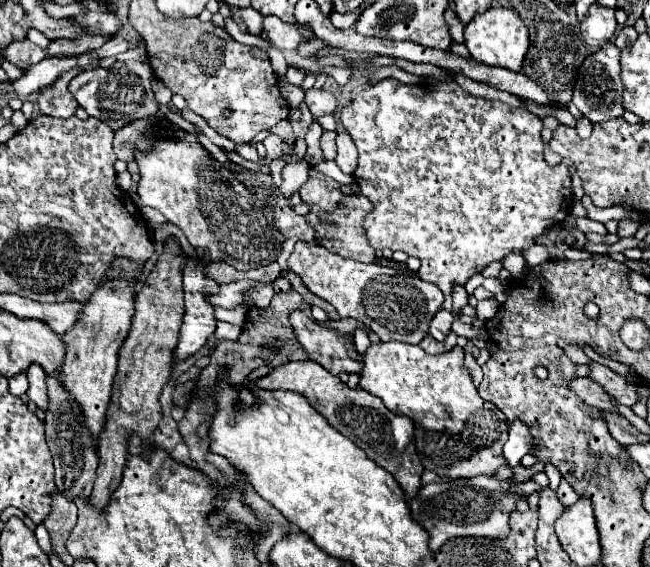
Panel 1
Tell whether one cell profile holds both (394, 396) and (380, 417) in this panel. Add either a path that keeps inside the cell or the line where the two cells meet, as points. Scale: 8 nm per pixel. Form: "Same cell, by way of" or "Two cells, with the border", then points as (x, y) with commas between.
Two cells, with the border (359, 387), (372, 393), (375, 397), (379, 397), (390, 412), (409, 416), (413, 420), (415, 424), (414, 438), (416, 450), (424, 469)

